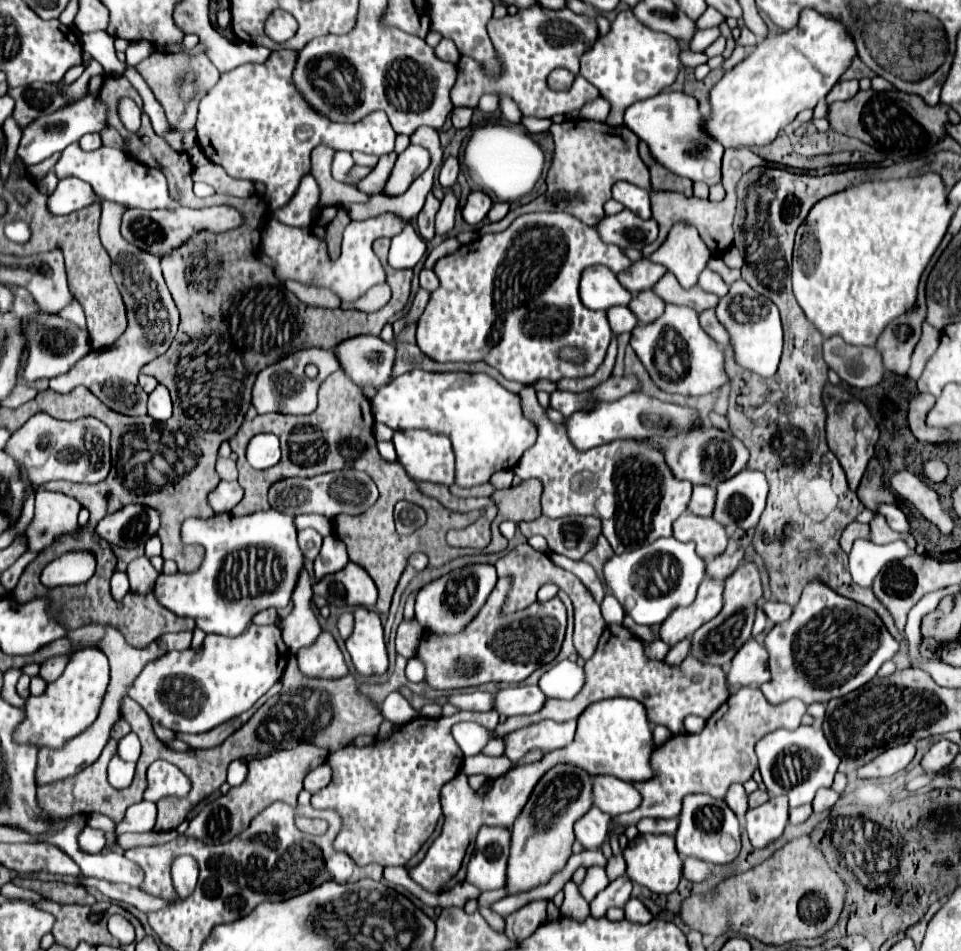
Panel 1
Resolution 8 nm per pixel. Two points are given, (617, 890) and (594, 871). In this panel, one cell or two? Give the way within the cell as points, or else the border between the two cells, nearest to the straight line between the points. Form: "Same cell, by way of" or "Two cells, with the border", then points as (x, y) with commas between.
Two cells, with the border (590, 903), (595, 899), (595, 896), (597, 896), (597, 894), (601, 892), (601, 890), (604, 890), (610, 884), (610, 882)

